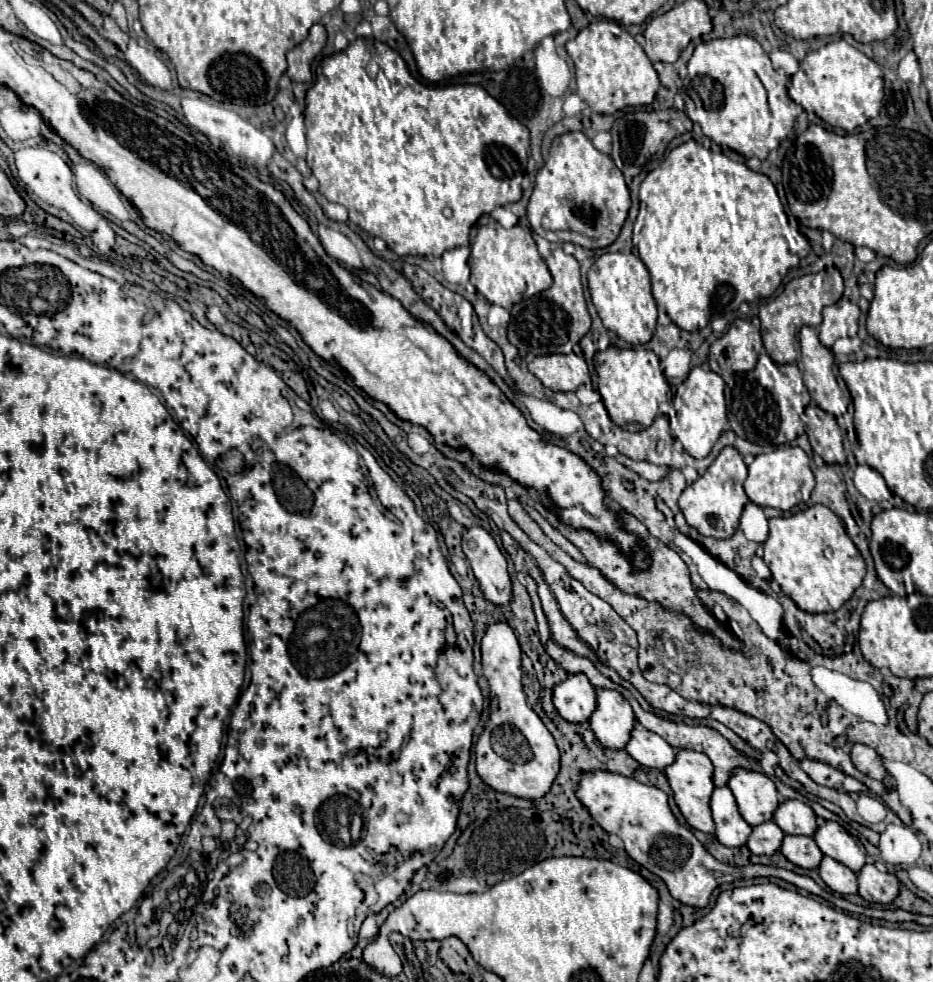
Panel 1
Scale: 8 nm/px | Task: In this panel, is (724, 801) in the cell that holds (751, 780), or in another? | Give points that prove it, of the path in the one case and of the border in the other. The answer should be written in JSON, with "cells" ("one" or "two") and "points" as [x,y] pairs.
{"cells":"two","points":[[727,786],[734,794],[734,799],[742,819],[748,825],[753,826]]}

